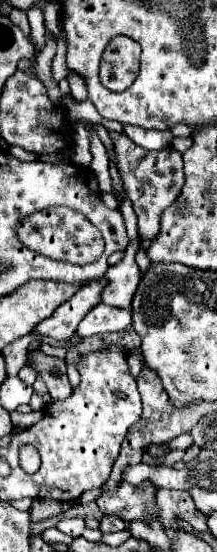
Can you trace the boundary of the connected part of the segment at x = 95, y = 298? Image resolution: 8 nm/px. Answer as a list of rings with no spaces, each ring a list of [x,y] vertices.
[[[105,277],[87,281],[85,285],[81,285],[81,289],[69,301],[65,301],[61,307],[57,307],[49,319],[41,321],[35,327],[35,331],[53,341],[69,339],[75,333],[77,323],[87,315],[87,311],[91,311],[95,305],[101,303],[101,293],[107,285],[109,285],[109,281]]]

